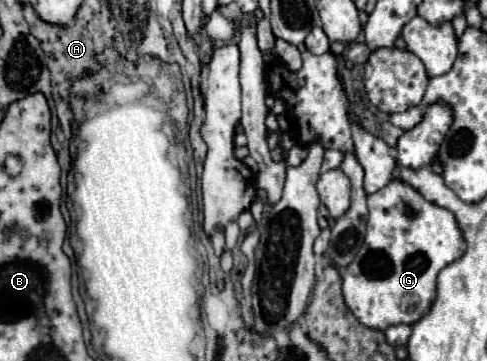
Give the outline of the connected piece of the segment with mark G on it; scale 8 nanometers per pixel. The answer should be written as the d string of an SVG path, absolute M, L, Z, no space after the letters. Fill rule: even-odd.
M401 180L389 182L375 194L367 196L369 220L367 220L367 236L361 246L357 258L345 269L342 275L342 292L347 308L355 314L355 318L373 330L387 330L395 324L413 324L421 316L427 314L435 300L435 282L441 268L455 262L467 250L463 232L455 220L455 216L433 202L427 202L415 188ZM407 204L413 204L413 212L407 212Z

